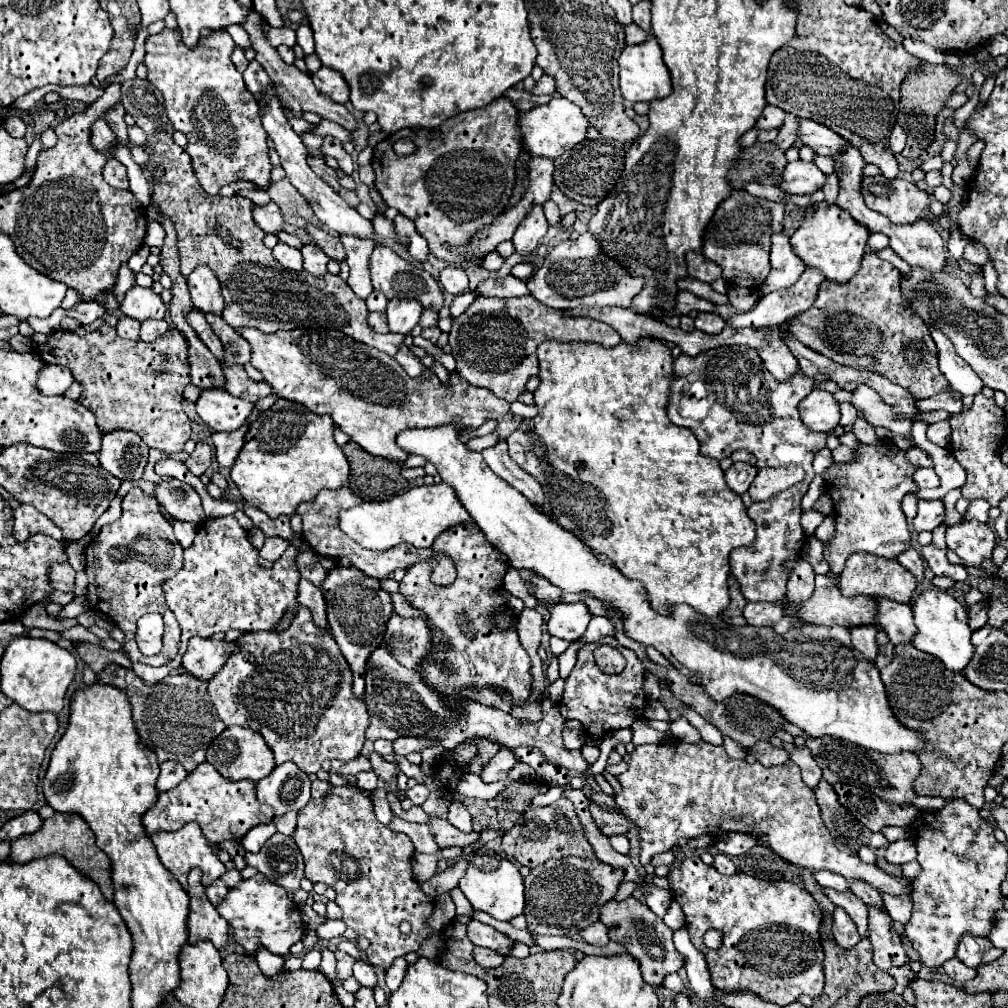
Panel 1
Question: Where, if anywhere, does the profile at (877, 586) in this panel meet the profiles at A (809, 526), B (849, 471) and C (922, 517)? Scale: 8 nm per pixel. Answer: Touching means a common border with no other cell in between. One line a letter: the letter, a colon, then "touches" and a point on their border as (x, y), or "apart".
A: apart
B: touches (867, 553)
C: apart

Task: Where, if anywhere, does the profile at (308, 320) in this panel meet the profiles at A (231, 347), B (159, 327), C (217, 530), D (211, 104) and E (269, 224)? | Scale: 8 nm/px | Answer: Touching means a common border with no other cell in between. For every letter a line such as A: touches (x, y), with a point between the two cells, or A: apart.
A: touches (227, 323)
B: apart
C: apart
D: touches (163, 103)
E: touches (254, 221)

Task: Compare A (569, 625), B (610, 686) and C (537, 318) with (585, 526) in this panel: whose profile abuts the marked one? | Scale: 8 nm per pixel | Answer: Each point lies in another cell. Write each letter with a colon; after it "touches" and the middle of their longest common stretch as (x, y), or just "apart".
A: apart
B: apart
C: touches (570, 341)

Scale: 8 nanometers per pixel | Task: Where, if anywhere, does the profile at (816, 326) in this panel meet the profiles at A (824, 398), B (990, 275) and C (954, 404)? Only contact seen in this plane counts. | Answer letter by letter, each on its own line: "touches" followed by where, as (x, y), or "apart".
A: apart
B: apart
C: touches (930, 396)

